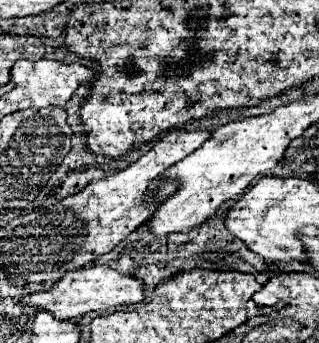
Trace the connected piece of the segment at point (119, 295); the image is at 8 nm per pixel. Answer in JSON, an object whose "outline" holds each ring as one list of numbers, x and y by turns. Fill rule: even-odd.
{"outline":[[92,265,74,273,66,273,52,289,44,293,32,293,28,297,30,305,54,313,58,319,80,319,90,311,108,311,118,305,132,305,144,299,144,281,132,273,120,273,108,265]]}

